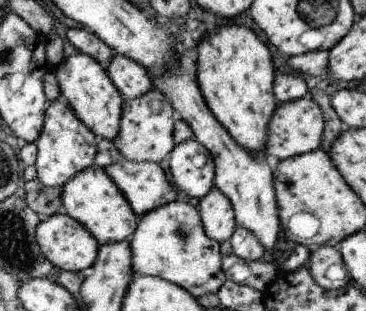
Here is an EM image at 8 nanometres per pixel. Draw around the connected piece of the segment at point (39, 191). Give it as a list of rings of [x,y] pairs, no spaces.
[[[36,178],[25,182],[26,202],[39,216],[41,221],[48,220],[52,215],[62,212],[62,187],[47,187]]]

